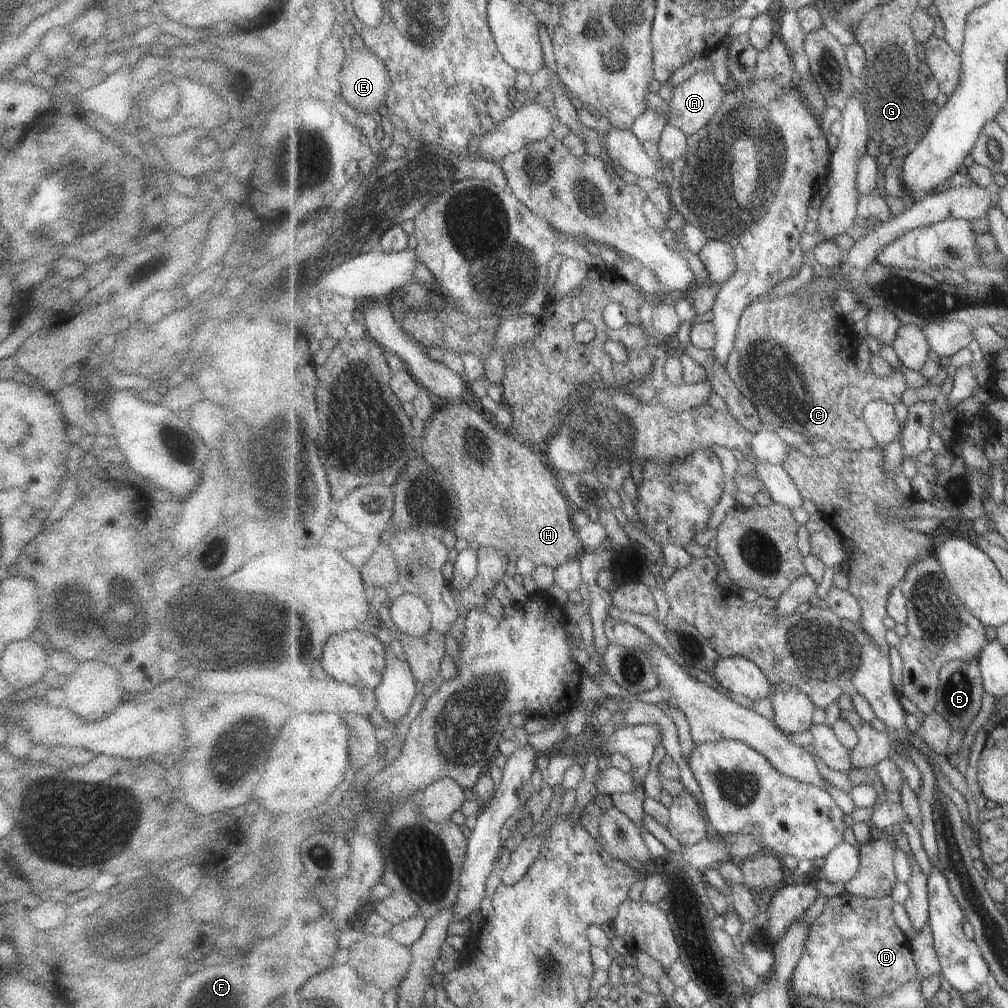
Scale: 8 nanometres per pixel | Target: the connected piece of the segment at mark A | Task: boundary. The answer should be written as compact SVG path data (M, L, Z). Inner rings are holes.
M713 69L691 75L673 89L668 122L687 136L699 132L721 108L728 87L717 82Z

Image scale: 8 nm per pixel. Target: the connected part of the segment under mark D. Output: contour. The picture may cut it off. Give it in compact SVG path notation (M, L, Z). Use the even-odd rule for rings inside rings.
M847 890L827 898L823 912L812 924L805 954L796 966L791 984L795 994L861 1004L915 981L917 963L909 938L893 919L895 903L891 895L864 897Z

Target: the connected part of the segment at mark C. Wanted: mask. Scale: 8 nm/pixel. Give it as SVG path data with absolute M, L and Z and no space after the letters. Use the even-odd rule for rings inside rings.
M808 284L804 287L796 290L790 295L784 295L783 297L772 300L762 300L766 293L757 297L745 310L744 314L740 318L738 323L738 329L736 332L736 339L732 353L726 362L727 370L731 375L731 378L736 382L737 388L746 396L748 396L760 410L760 417L763 425L772 424L781 428L789 428L790 430L797 432L798 434L804 434L808 442L812 439L825 440L834 449L847 449L852 451L871 450L877 446L877 442L872 435L872 432L868 429L868 425L864 421L864 408L869 403L876 400L884 400L889 404L894 404L901 401L903 398L903 392L908 389L906 378L899 372L891 372L889 378L878 378L874 373L863 374L859 368L857 368L857 362L853 358L847 358L849 354L845 354L845 344L849 344L849 320L847 320L839 311L839 306L818 309L813 307L808 301Z

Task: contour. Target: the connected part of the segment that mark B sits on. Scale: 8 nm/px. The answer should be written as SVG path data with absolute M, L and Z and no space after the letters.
M979 657L975 661L954 660L944 664L940 672L940 684L938 687L938 701L935 711L941 713L952 724L956 739L964 734L964 731L973 724L981 710L981 698L983 698L983 679L981 676Z

